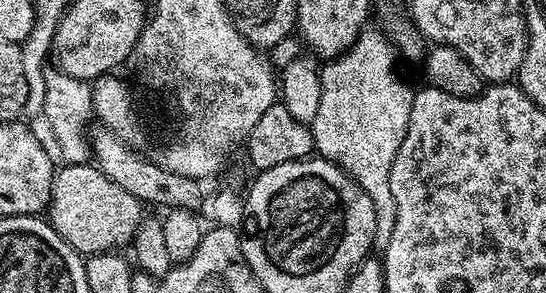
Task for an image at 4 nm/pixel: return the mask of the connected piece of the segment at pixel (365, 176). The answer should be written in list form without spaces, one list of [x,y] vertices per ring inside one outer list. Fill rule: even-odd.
[[[379,30],[362,31],[348,52],[320,69],[322,97],[311,123],[316,155],[339,165],[375,206],[373,248],[384,250],[395,230],[395,197],[391,194],[391,162],[407,134],[414,89],[393,69],[395,49]]]

